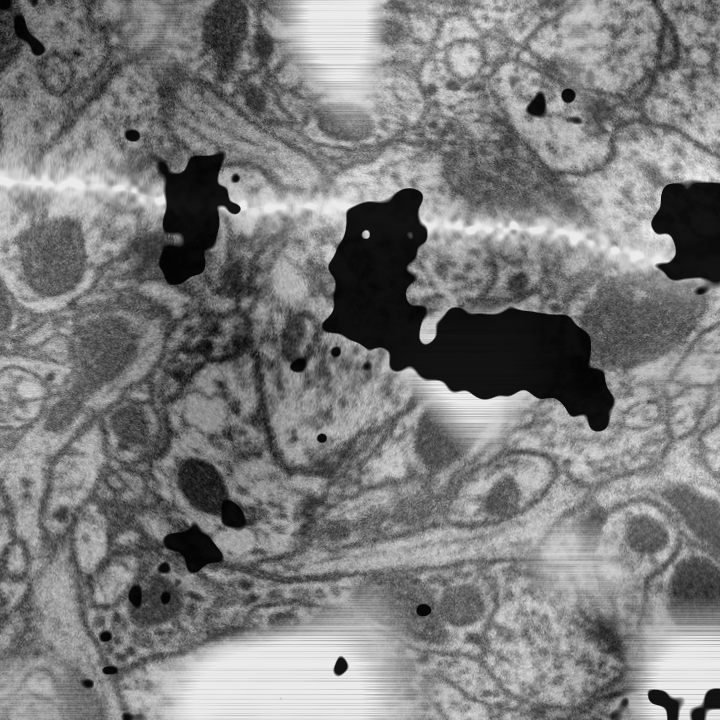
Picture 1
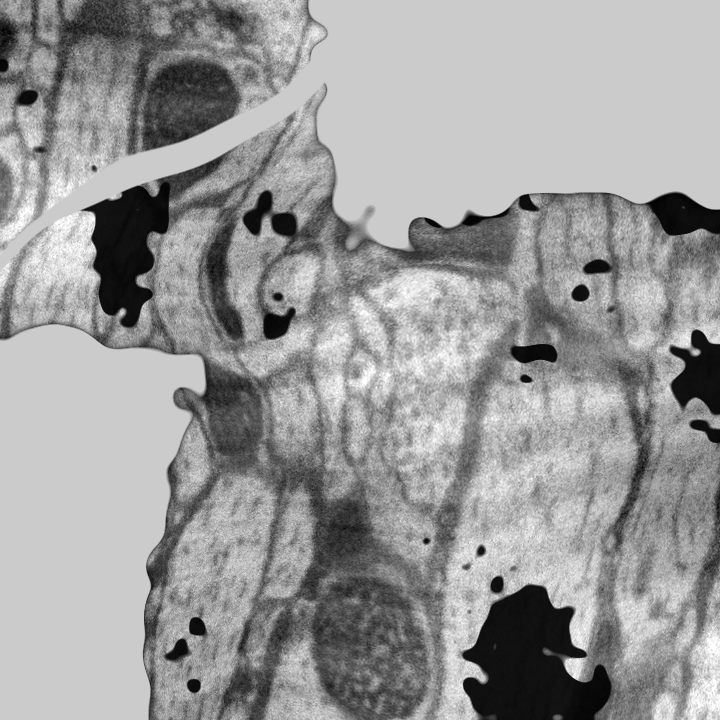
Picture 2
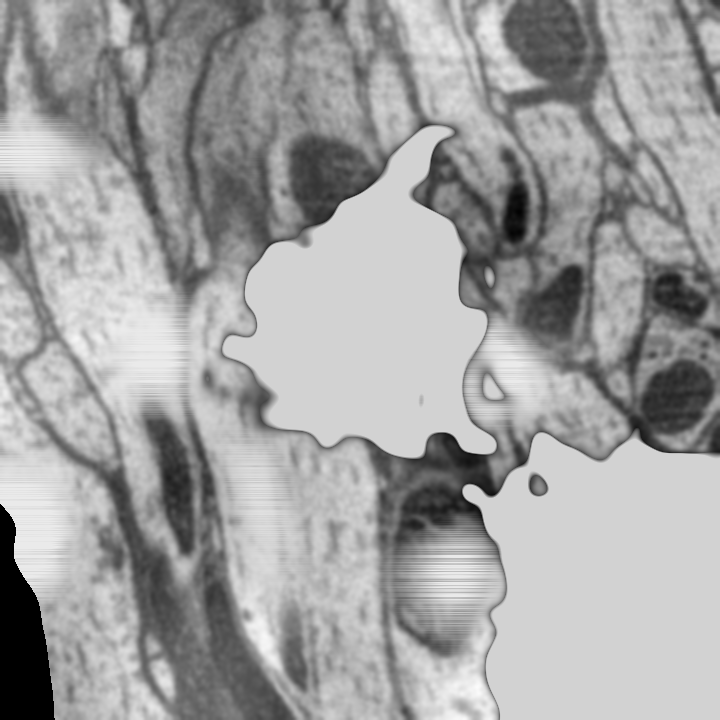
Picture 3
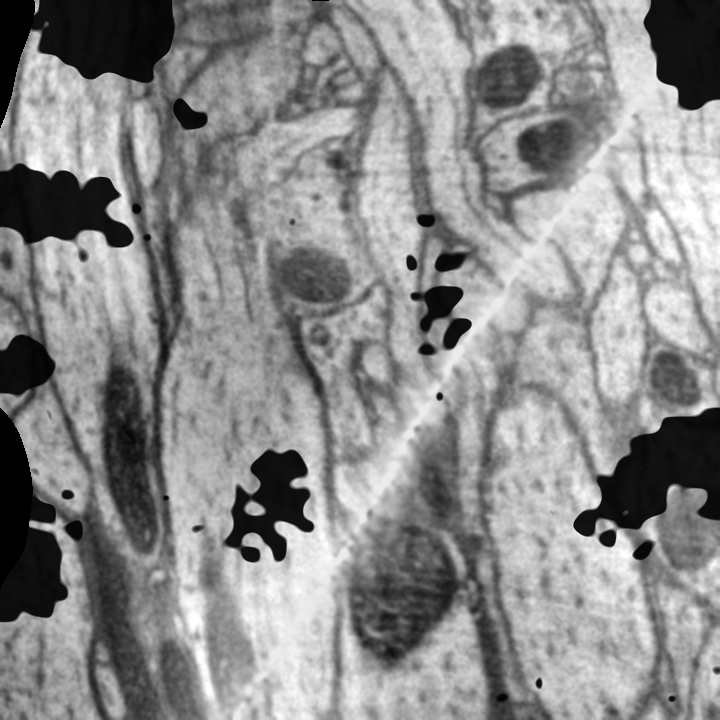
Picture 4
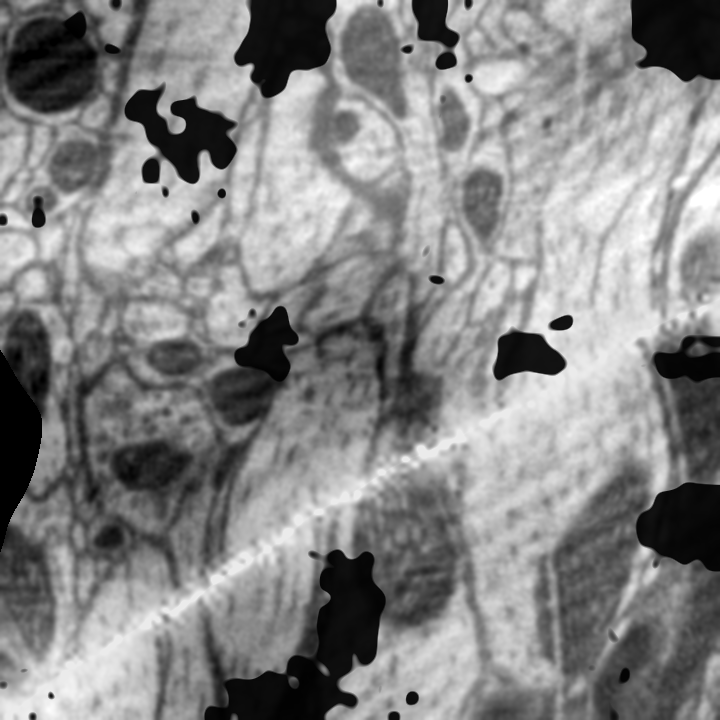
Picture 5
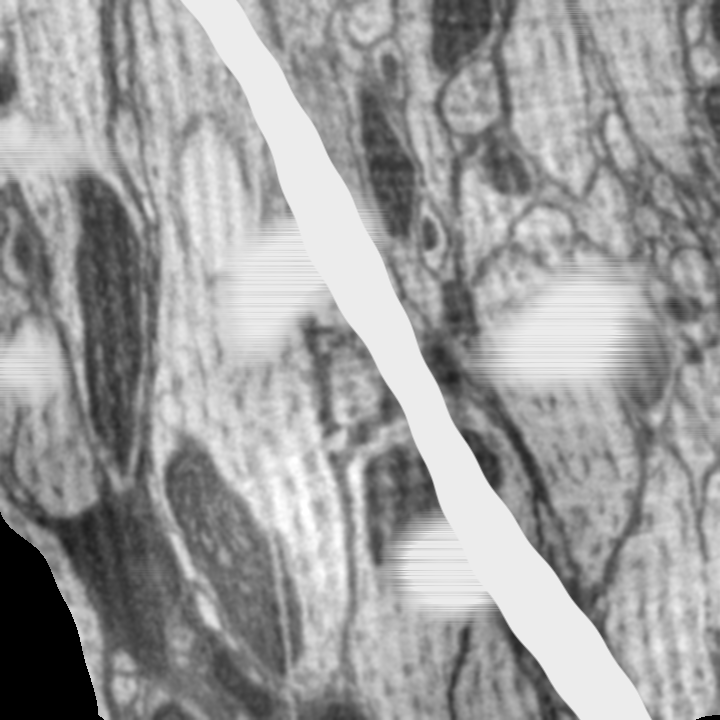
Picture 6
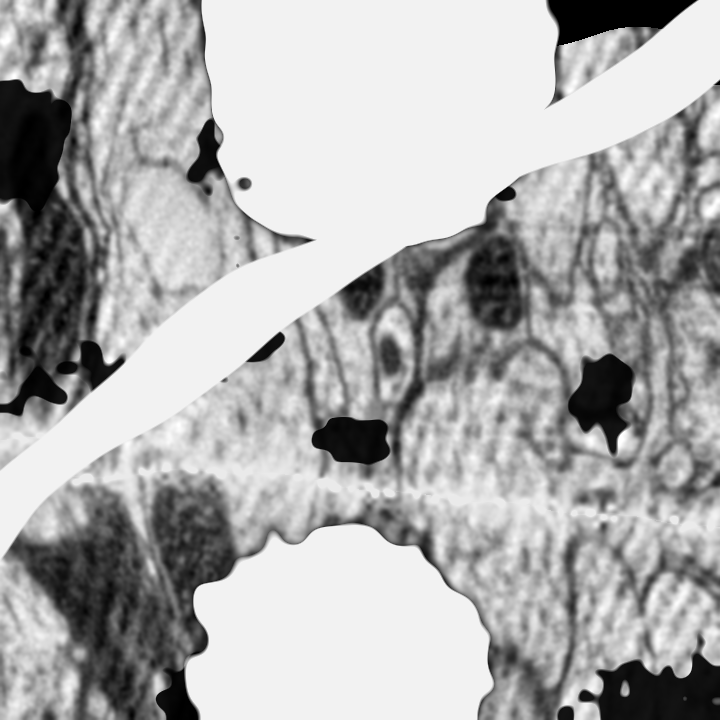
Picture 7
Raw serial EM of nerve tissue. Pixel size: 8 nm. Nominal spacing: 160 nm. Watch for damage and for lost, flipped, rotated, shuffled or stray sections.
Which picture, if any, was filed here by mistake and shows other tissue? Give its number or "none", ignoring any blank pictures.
1

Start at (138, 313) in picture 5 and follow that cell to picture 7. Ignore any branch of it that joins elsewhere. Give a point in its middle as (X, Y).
(677, 469)

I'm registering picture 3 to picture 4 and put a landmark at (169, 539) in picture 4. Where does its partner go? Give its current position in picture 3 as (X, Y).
(205, 472)

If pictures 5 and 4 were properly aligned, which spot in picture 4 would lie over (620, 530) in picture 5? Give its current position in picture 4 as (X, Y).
(201, 544)

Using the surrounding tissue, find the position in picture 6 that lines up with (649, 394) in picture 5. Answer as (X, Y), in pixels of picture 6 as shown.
(159, 409)

